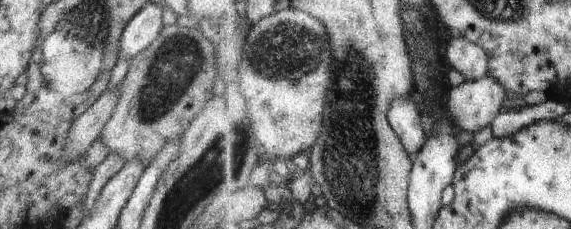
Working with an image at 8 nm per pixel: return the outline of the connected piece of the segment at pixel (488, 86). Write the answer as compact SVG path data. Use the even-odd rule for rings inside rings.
M490 75L485 76L482 80L466 80L457 87L450 87L450 92L445 101L448 108L452 110L458 126L464 128L464 131L472 132L472 134L490 126L502 113L504 100L508 100L506 86L502 86L498 82L498 78Z

